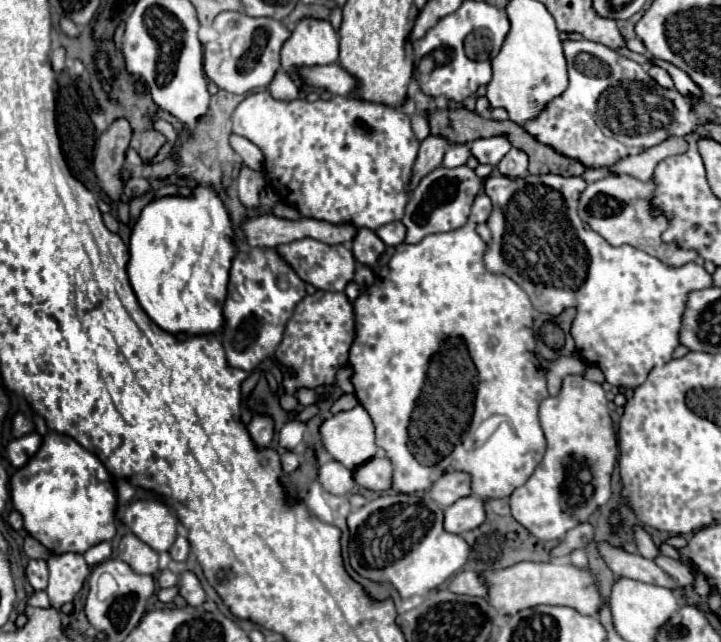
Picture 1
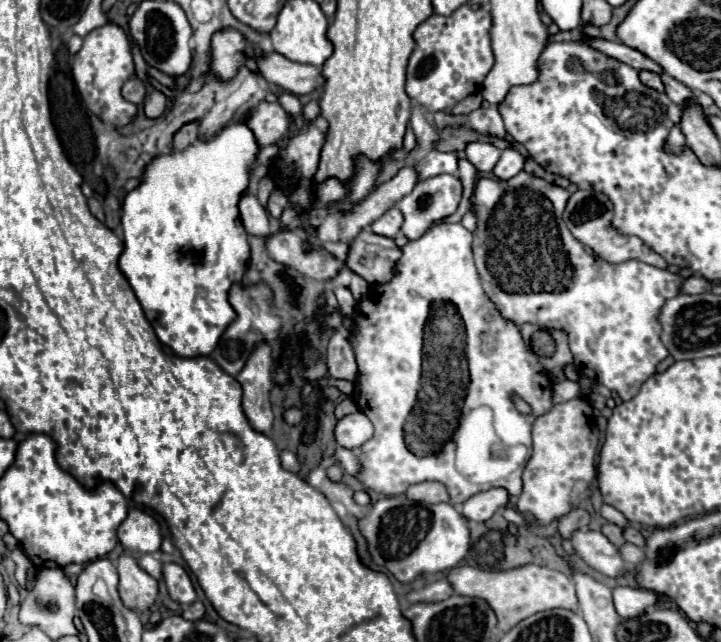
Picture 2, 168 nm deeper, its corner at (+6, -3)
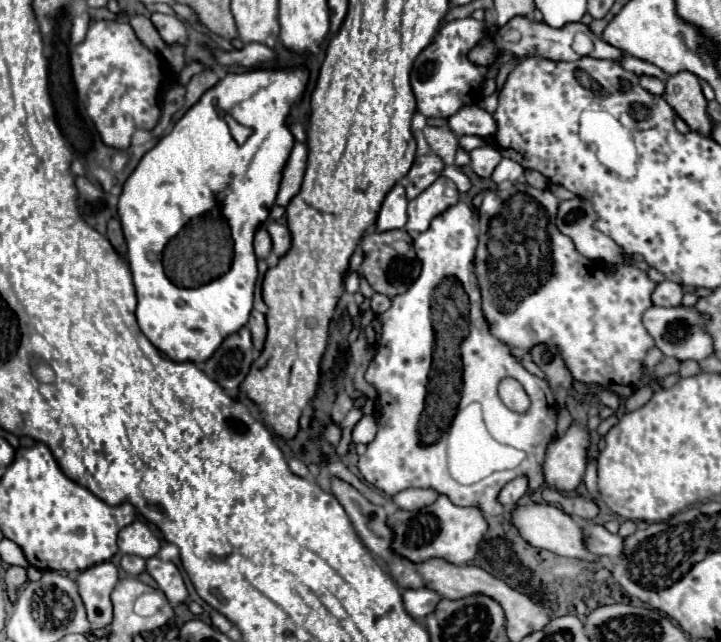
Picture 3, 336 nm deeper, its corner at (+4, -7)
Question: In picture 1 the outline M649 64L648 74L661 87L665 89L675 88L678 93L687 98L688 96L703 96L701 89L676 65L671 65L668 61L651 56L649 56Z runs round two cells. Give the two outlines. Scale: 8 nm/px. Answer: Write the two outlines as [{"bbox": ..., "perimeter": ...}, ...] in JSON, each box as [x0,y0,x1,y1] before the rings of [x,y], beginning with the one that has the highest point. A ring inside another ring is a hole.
[{"bbox":[649,56,703,98],"perimeter":[[[649,56],[649,64],[660,66],[661,69],[667,71],[675,85],[676,91],[681,93],[683,97],[688,98],[688,96],[703,96],[701,89],[694,84],[694,81],[692,81],[686,73],[683,73],[682,69],[678,69],[676,65],[671,65],[671,63],[668,61],[651,56]]]},{"bbox":[648,65,675,89],"perimeter":[[[650,65],[648,67],[648,74],[658,85],[664,87],[665,89],[675,88],[675,85],[670,77],[670,74],[667,73],[664,69],[661,69],[660,66]]]}]

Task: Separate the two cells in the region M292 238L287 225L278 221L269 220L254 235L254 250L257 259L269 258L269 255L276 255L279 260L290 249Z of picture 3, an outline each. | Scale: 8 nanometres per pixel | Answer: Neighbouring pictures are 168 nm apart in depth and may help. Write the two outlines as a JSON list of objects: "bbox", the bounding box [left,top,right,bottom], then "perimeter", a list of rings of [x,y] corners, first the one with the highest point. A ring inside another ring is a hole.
[{"bbox":[265,219,292,260],"perimeter":[[[272,219],[265,223],[265,230],[270,234],[272,254],[276,255],[279,260],[290,249],[292,243],[290,229],[287,225],[280,224]]]},{"bbox":[253,225,272,259],"perimeter":[[[265,225],[258,228],[258,231],[255,233],[253,246],[257,259],[269,258],[269,255],[272,254],[271,238],[270,234],[265,230]]]}]

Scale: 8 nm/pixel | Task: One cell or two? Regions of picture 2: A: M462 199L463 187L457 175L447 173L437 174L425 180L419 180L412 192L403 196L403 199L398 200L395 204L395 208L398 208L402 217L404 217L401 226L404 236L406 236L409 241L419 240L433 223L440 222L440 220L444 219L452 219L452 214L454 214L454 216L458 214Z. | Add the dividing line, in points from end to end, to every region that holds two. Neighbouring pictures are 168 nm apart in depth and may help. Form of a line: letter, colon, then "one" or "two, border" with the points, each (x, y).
A: one

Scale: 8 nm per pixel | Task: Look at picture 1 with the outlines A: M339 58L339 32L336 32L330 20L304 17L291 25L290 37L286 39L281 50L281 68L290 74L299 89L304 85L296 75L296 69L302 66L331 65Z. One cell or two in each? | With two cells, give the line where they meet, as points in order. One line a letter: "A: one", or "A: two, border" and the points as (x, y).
A: one

